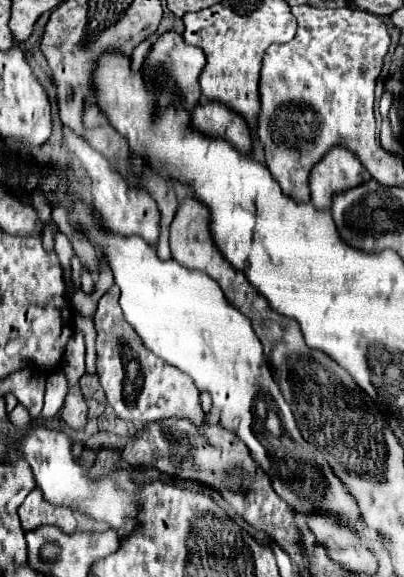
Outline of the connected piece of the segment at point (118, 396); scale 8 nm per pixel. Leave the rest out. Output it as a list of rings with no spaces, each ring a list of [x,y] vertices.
[[[110,287],[98,299],[98,309],[94,313],[94,325],[98,333],[96,367],[100,383],[106,391],[108,405],[116,411],[118,417],[134,421],[138,425],[146,425],[168,417],[186,417],[194,425],[202,427],[206,423],[206,417],[200,407],[198,389],[194,381],[186,373],[168,365],[166,361],[160,361],[154,353],[140,345],[140,337],[122,317],[118,297],[118,287]]]

